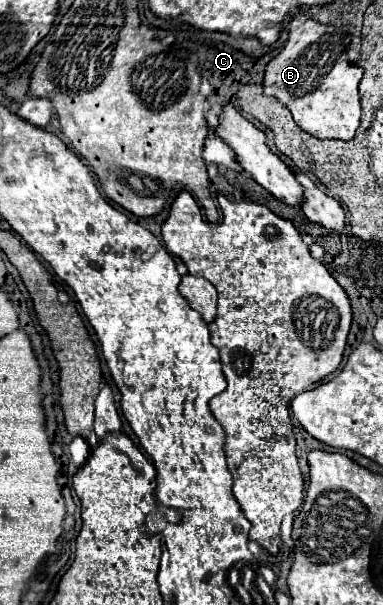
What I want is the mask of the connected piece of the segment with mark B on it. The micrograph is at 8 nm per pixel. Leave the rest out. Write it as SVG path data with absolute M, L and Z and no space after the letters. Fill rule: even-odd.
M298 16L290 22L290 38L282 52L266 66L264 74L264 94L276 96L290 112L294 122L308 134L316 138L336 138L336 140L352 140L354 132L360 126L360 96L358 84L362 80L364 70L354 66L346 58L346 50L350 44L350 36L338 26L324 26L312 18Z

